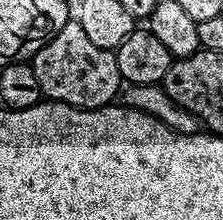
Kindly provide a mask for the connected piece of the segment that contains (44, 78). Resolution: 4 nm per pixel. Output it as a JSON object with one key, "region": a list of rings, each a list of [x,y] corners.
{"region":[[[70,19],[61,30],[54,33],[53,38],[33,54],[31,64],[35,79],[39,79],[42,98],[76,109],[102,109],[123,89],[116,52],[95,47],[95,43],[91,43],[90,37],[83,32],[83,27],[76,19]]]}

